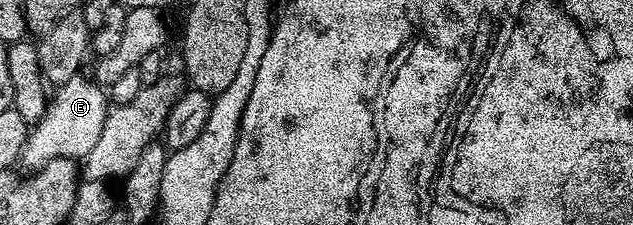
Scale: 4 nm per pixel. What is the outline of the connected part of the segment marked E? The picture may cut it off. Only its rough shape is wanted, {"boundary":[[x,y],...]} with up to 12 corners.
{"boundary":[[85,75],[56,86],[20,164],[83,159],[103,131],[107,93]]}

